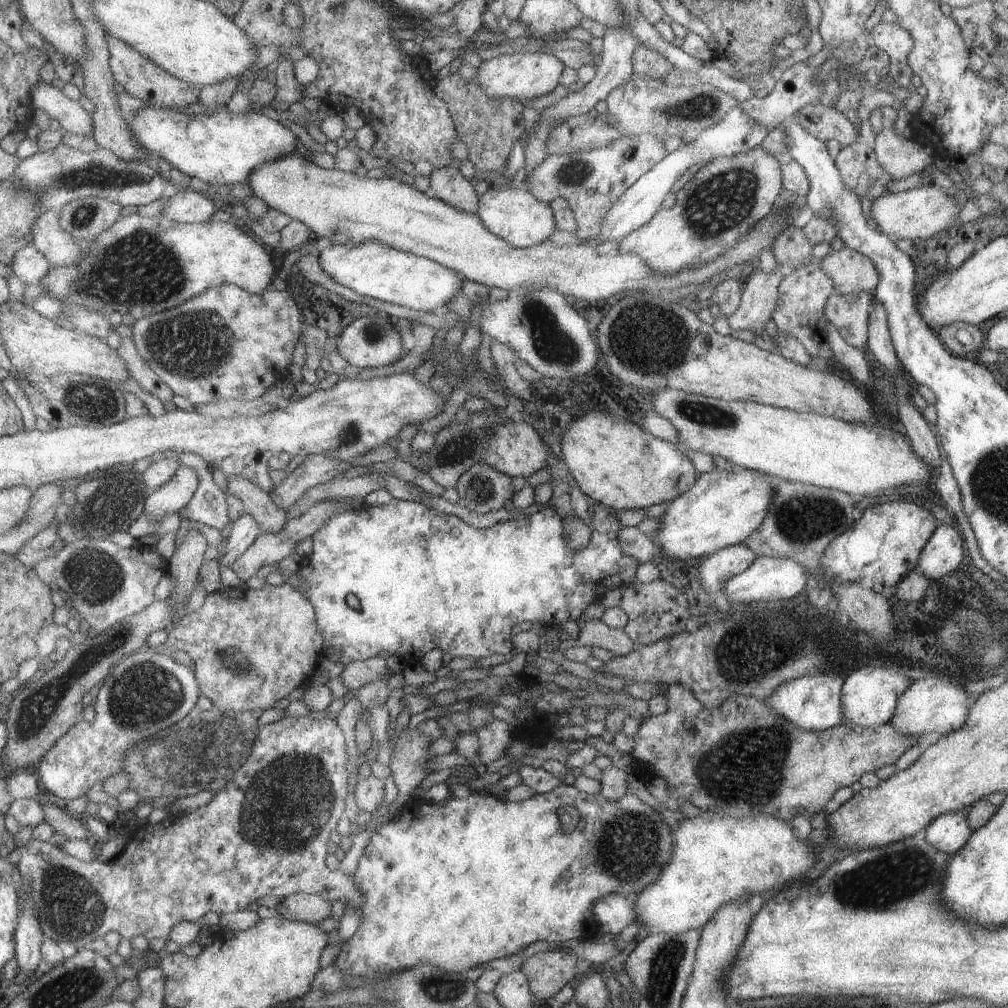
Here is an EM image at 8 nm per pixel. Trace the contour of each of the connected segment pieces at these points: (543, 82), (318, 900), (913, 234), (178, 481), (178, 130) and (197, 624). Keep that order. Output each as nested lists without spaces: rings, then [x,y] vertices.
[[[551,54],[497,55],[480,62],[473,82],[492,99],[509,97],[521,103],[549,94],[557,86],[563,68],[564,64]]]
[[[293,893],[284,896],[274,906],[275,912],[288,921],[316,924],[329,914],[331,902],[311,893]]]
[[[930,184],[920,187],[908,189],[898,193],[887,193],[881,197],[877,197],[871,201],[870,217],[877,225],[882,233],[885,233],[891,240],[898,238],[908,238],[913,241],[915,239],[925,239],[933,236],[937,231],[948,230],[951,225],[956,225],[953,218],[957,216],[963,205],[955,205],[953,201],[941,191],[937,185]]]
[[[182,464],[171,480],[148,496],[144,516],[158,522],[167,514],[179,512],[183,506],[188,506],[199,487],[200,476],[197,469],[189,464]]]
[[[148,105],[137,112],[131,112],[128,115],[128,122],[132,124],[130,129],[138,145],[151,150],[181,172],[206,181],[213,188],[222,184],[247,183],[249,175],[252,175],[253,171],[257,171],[260,164],[292,154],[295,151],[295,139],[298,140],[291,130],[283,128],[281,123],[275,121],[274,118],[269,118],[263,112],[217,111],[199,113],[195,116],[171,107],[159,108],[155,105]]]
[[[288,582],[279,585],[265,584],[261,589],[251,590],[243,586],[225,587],[205,597],[203,606],[187,613],[170,627],[168,639],[160,646],[163,654],[171,649],[182,649],[195,661],[200,694],[210,698],[217,709],[227,713],[240,713],[272,707],[279,698],[311,679],[315,672],[315,660],[319,648],[323,653],[323,638],[315,628],[311,602],[305,600]]]

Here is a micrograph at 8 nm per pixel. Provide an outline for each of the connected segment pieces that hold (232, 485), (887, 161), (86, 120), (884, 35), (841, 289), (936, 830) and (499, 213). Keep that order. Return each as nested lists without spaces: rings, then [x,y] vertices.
[[[237,475],[228,476],[228,494],[239,498],[246,506],[246,514],[255,517],[255,520],[260,524],[262,532],[277,532],[283,528],[287,520],[286,511],[280,509],[270,497],[270,493],[263,490],[261,486],[251,482],[247,477],[240,477]]]
[[[884,122],[883,128],[879,134],[874,136],[872,149],[875,153],[877,164],[887,171],[887,174],[892,180],[901,180],[905,176],[913,174],[913,172],[920,172],[934,161],[934,154],[929,150],[928,146],[919,145],[911,138],[904,139],[893,133],[893,124]]]
[[[50,84],[33,87],[32,99],[36,108],[43,109],[69,133],[94,136],[94,115],[81,106],[80,100],[71,100],[63,90]]]
[[[879,21],[871,28],[869,36],[872,44],[889,57],[888,76],[895,81],[897,87],[907,88],[912,74],[907,64],[907,55],[913,44],[910,34],[895,22]]]
[[[844,246],[837,251],[831,249],[815,262],[831,279],[833,292],[840,295],[861,291],[873,294],[878,274],[866,256]]]
[[[951,811],[934,818],[924,830],[925,842],[945,854],[963,848],[972,831],[960,812]]]
[[[489,187],[478,197],[478,214],[483,226],[495,236],[515,248],[524,249],[537,243],[547,241],[555,230],[556,224],[551,207],[536,199],[524,187],[493,190]]]

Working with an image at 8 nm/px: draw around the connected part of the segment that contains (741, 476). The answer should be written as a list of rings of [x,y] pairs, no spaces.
[[[735,465],[731,472],[715,467],[711,472],[698,474],[693,486],[670,500],[657,521],[652,538],[659,552],[674,561],[701,559],[716,550],[743,542],[764,519],[773,482],[757,478],[753,471]]]

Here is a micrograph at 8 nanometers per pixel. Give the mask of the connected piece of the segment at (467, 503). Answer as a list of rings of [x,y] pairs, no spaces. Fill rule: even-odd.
[[[481,462],[462,472],[454,487],[458,504],[477,514],[501,510],[512,498],[511,478]]]

